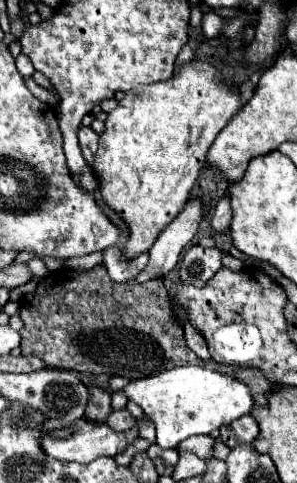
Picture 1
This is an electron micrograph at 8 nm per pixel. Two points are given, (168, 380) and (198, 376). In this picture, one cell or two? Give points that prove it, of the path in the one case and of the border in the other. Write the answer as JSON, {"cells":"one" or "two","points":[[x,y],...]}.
{"cells":"one","points":[[183,377]]}

